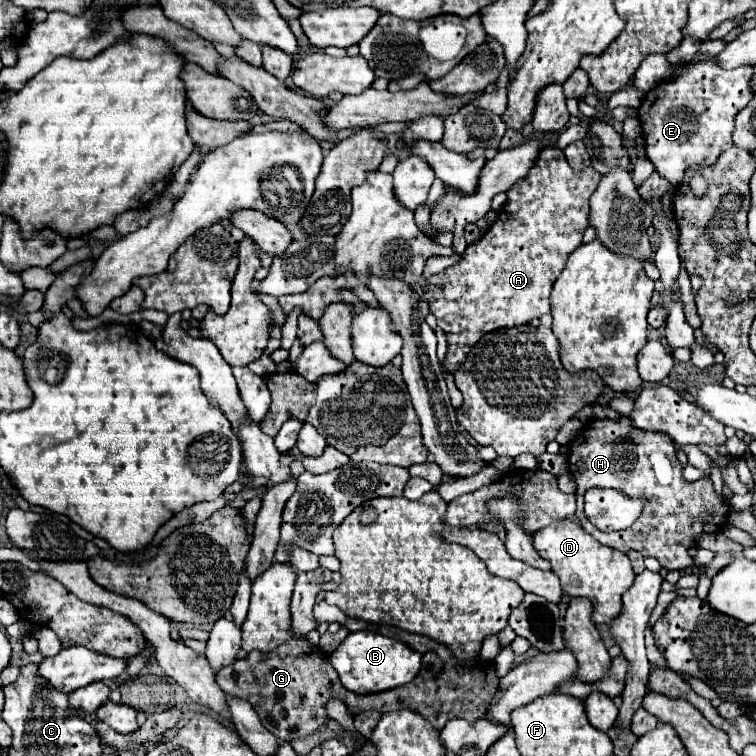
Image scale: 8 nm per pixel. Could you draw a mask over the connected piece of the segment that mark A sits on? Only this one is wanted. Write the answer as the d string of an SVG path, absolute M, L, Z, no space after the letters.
M558 146L542 148L530 172L506 192L508 202L500 210L490 230L478 242L474 242L474 246L470 244L464 250L460 262L426 280L428 290L422 294L422 300L428 302L430 312L436 316L438 326L448 338L448 354L442 360L442 368L446 372L454 374L466 362L470 346L474 346L484 334L528 324L532 318L540 318L542 314L550 312L552 284L562 272L568 256L582 244L582 234L588 228L588 200L598 188L598 182L600 174L592 166L582 172L574 172Z

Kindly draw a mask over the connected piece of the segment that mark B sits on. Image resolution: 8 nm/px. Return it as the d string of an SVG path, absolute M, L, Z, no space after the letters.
M362 630L362 632L350 632L346 640L330 654L330 664L340 676L340 682L346 690L354 694L376 694L376 692L386 692L398 686L404 686L414 680L414 676L420 670L420 654L410 650L406 644L400 640Z

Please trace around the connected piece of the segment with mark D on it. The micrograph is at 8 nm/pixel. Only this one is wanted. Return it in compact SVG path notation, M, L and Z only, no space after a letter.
M558 520L550 526L532 534L534 550L550 560L552 572L560 578L562 590L570 596L586 596L592 600L592 622L594 624L610 624L622 610L622 594L634 582L634 570L622 552L602 546L596 538L592 538L578 522Z

